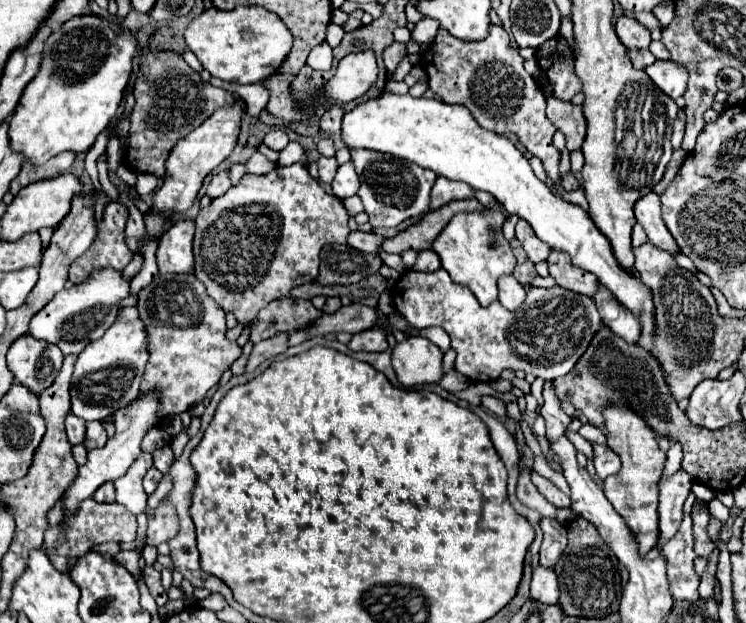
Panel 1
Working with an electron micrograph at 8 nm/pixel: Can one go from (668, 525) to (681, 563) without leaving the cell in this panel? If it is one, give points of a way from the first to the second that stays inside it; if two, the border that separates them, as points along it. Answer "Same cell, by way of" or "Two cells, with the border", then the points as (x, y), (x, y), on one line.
Two cells, with the border (661, 551), (662, 547), (667, 543), (667, 541), (673, 538), (677, 531), (679, 530), (684, 516)

